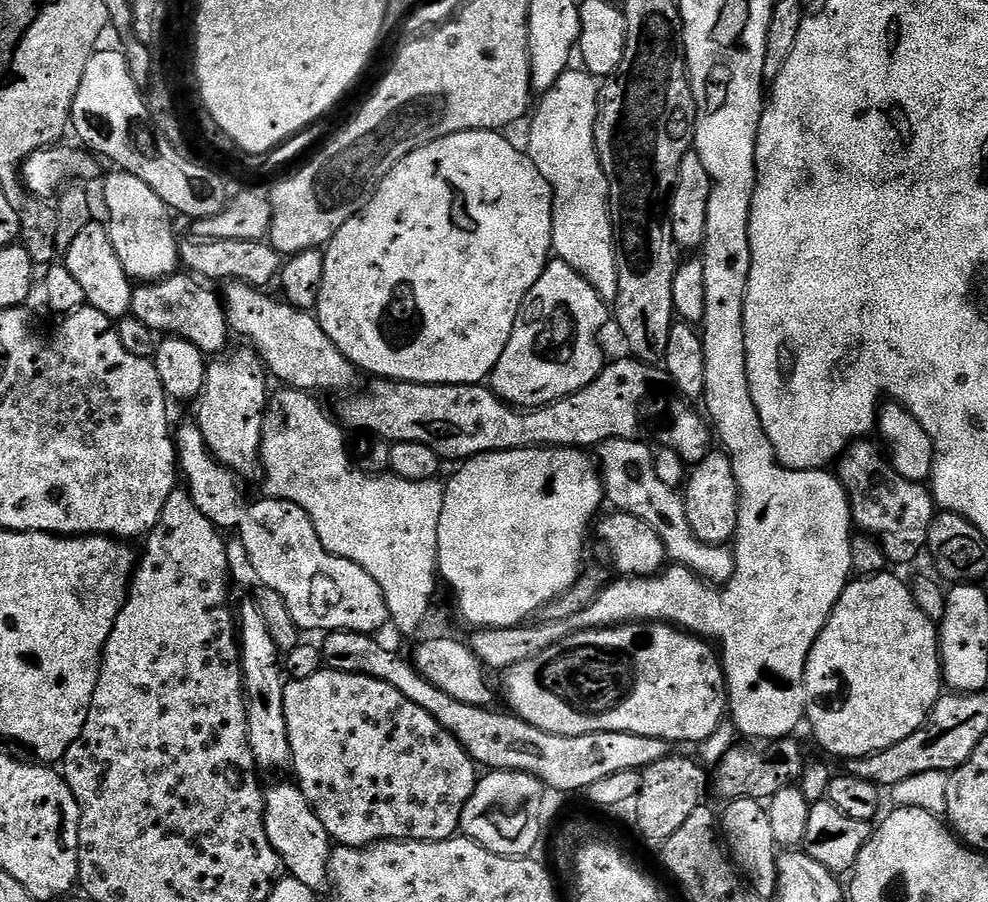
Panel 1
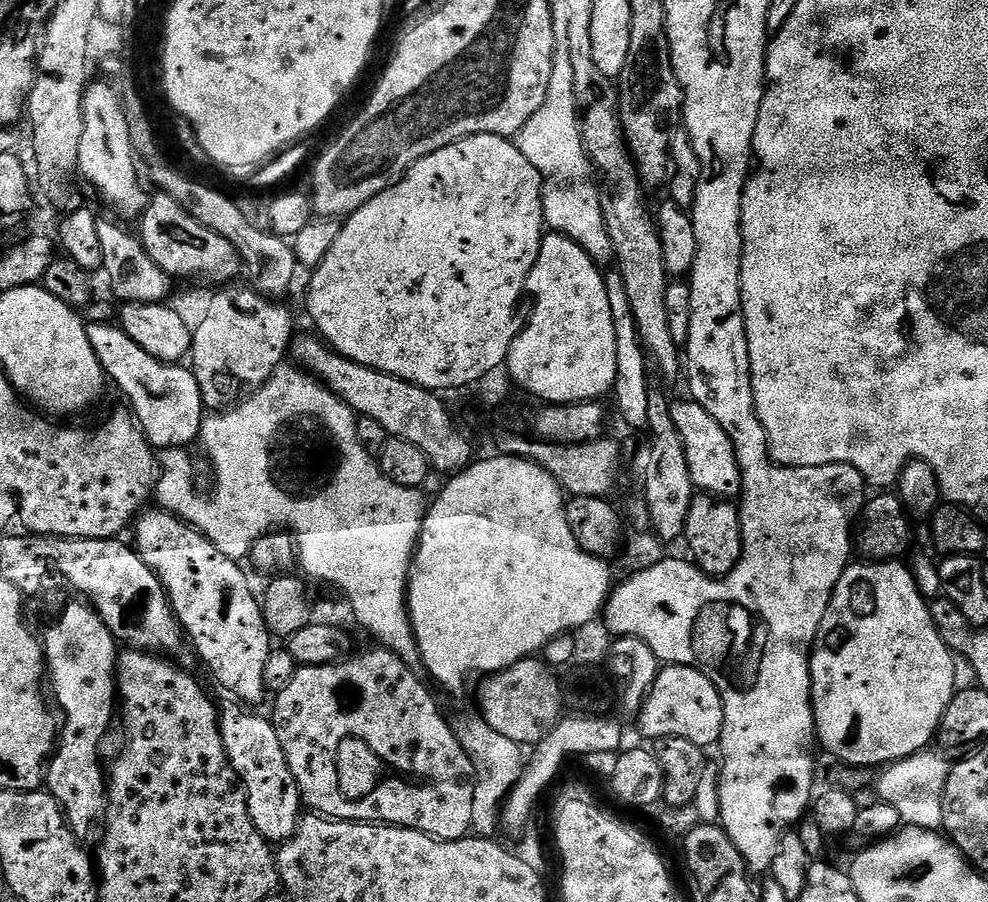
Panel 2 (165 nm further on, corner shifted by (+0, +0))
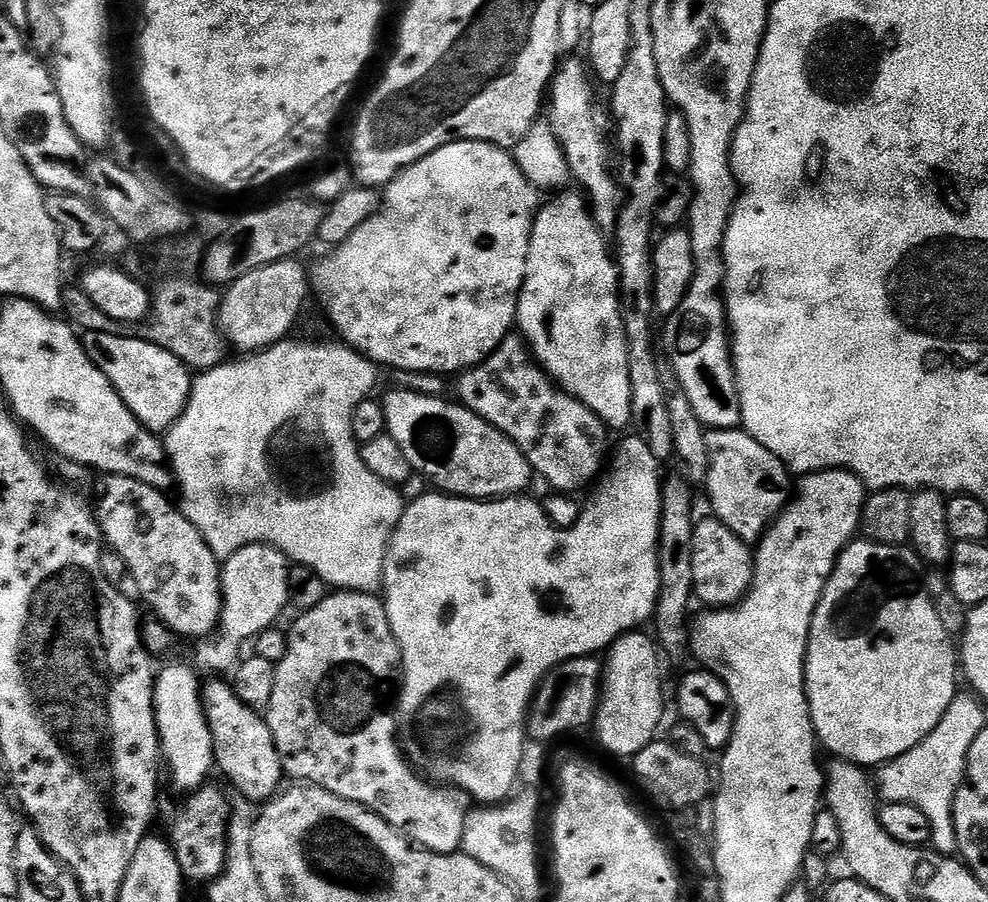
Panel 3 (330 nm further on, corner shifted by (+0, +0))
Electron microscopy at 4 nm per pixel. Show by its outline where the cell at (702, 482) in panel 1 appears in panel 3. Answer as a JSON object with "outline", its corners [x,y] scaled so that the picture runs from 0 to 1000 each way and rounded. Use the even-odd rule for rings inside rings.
{"outline":[[[705,575],[701,583],[701,657],[721,676],[739,674],[757,660],[761,650],[762,609],[730,576]]]}

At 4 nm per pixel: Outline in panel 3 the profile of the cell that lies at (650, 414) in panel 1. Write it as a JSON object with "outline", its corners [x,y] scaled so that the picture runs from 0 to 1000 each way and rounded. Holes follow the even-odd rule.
{"outline":[[[752,473],[720,476],[717,481],[717,503],[719,514],[715,544],[721,558],[720,571],[739,583],[749,599],[754,599],[758,605],[764,604],[772,599],[773,591],[784,578],[781,575],[784,572],[786,575],[798,561],[804,541],[799,520]]]}

